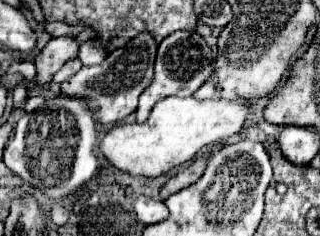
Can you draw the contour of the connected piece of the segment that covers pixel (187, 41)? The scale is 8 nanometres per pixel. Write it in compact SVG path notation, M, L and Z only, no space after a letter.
M175 31L159 43L157 59L155 59L155 77L153 83L141 93L139 107L137 107L137 123L143 123L149 117L149 111L157 101L169 95L189 97L193 95L205 81L215 75L215 53L207 45L205 37L197 31Z

